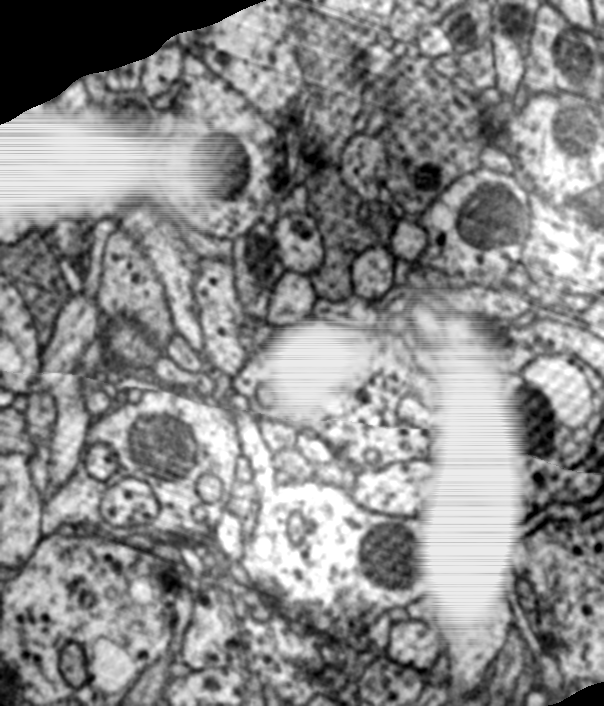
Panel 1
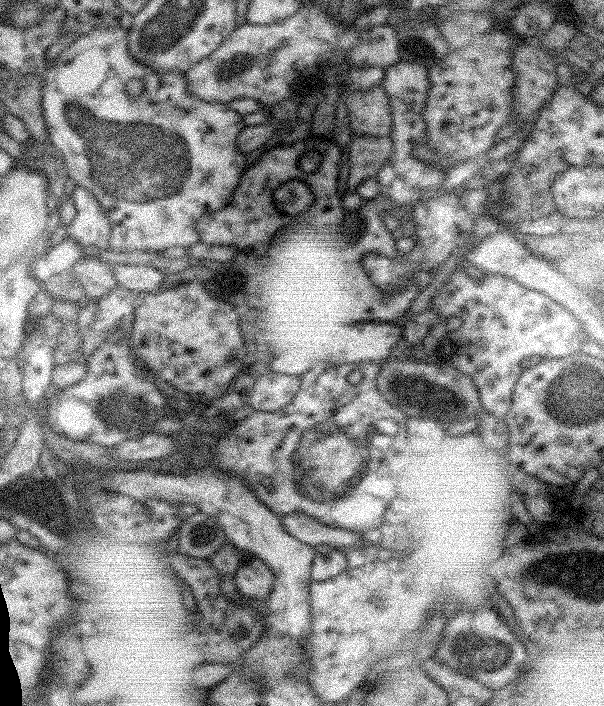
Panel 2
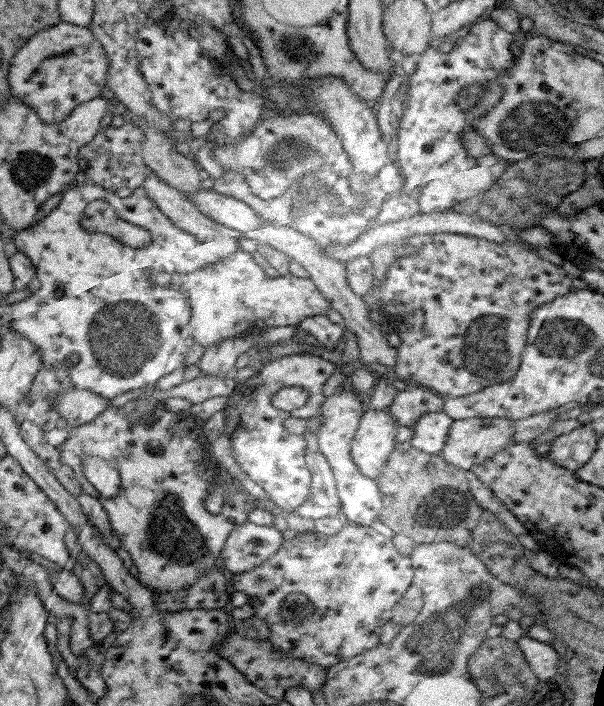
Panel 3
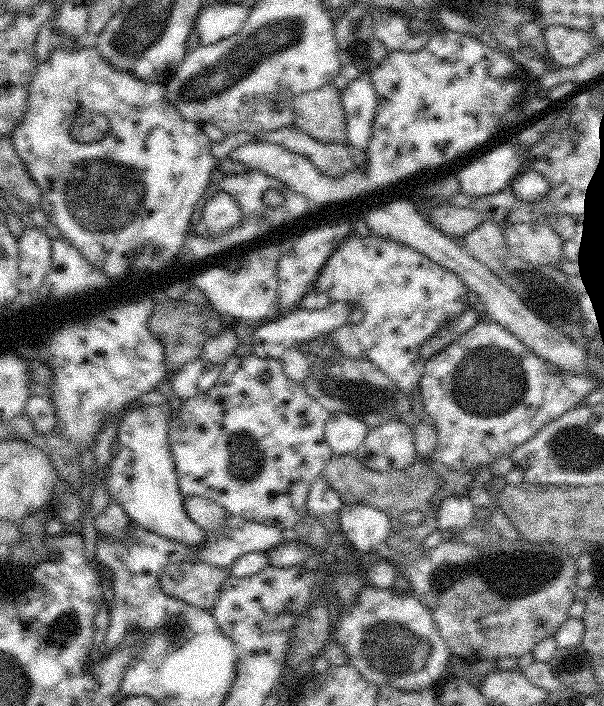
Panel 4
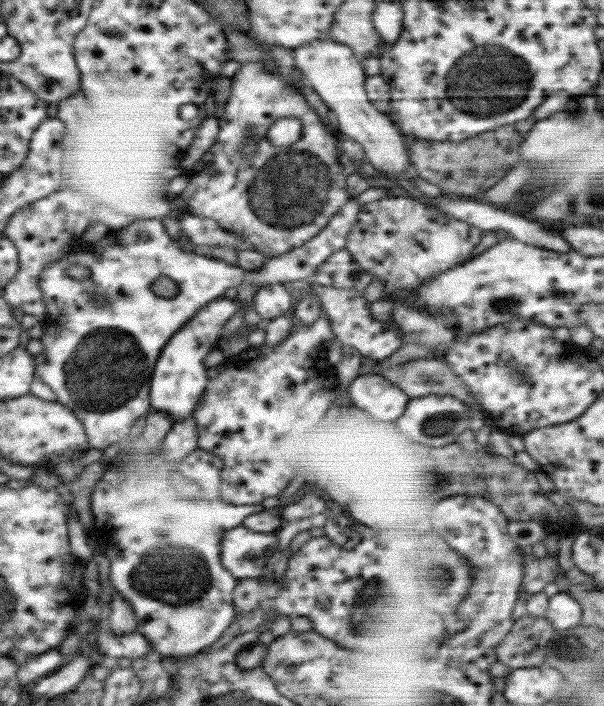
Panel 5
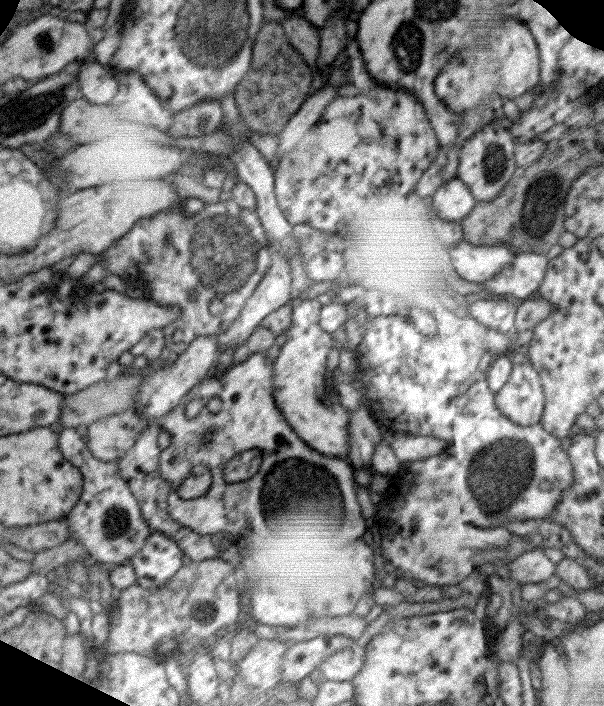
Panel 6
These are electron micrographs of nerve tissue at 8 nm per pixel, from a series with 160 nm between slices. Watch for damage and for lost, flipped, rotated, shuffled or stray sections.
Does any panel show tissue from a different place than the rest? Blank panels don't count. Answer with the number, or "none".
none

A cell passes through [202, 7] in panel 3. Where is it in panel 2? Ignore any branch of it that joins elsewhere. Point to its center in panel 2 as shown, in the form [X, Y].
[156, 163]

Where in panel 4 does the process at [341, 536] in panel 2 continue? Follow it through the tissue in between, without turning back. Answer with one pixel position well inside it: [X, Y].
[207, 514]

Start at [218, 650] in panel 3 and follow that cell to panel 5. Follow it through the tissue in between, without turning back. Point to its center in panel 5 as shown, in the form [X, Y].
[306, 668]

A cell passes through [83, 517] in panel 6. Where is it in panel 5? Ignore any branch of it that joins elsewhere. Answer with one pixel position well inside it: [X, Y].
[40, 175]

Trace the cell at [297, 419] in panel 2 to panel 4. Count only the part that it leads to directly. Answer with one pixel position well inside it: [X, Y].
[265, 480]

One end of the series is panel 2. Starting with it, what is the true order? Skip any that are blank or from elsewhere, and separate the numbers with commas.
2, 4, 1, 5, 6, 3

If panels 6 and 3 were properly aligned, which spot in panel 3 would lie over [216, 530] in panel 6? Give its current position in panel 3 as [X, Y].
[51, 271]

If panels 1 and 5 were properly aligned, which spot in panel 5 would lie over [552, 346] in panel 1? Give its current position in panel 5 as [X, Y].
[235, 626]

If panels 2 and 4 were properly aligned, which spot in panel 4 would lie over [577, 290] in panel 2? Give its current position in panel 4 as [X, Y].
[484, 272]

